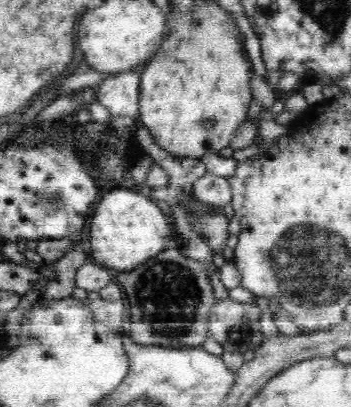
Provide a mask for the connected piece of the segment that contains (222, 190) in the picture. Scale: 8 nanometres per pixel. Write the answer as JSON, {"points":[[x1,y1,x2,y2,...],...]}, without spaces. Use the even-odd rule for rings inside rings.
{"points":[[209,172,192,184,191,193,198,201,221,209,232,201,229,180]]}

